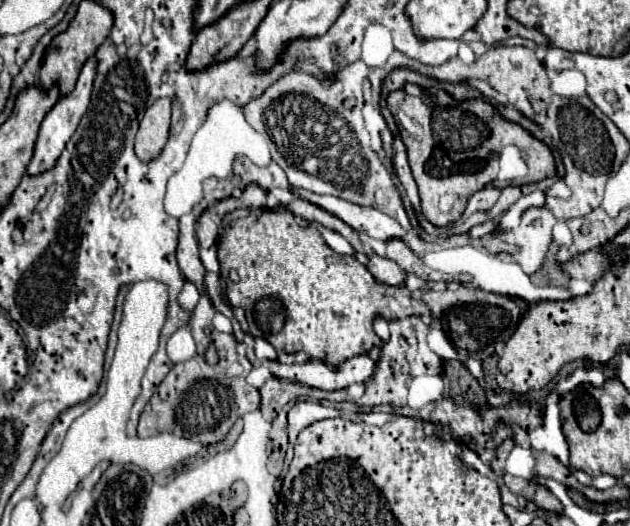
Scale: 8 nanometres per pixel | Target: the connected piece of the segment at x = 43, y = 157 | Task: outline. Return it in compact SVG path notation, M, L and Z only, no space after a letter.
M91 57L81 73L79 73L79 79L77 79L77 85L71 93L65 93L59 97L59 101L53 105L53 109L45 115L43 123L41 123L41 129L39 129L39 135L37 135L37 143L35 143L35 155L27 167L27 173L41 173L43 169L51 169L51 165L57 161L59 153L63 151L63 145L71 139L71 135L75 133L77 125L79 125L79 119L83 117L83 113L87 111L89 107L89 101L91 101L91 91L93 91L93 81L95 81L95 75L97 75L97 59Z

